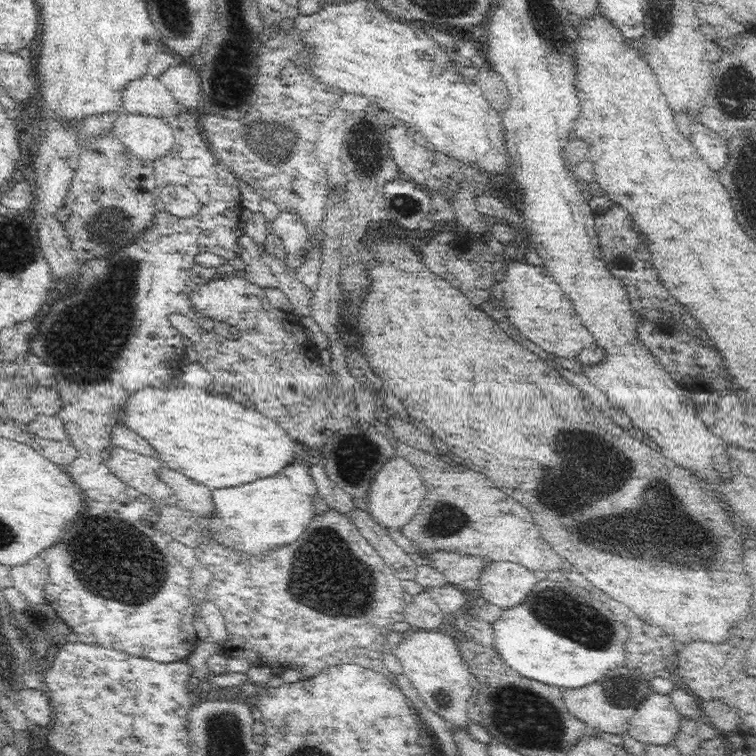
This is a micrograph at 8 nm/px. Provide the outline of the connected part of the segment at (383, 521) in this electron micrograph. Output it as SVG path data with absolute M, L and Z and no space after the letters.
M394 454L390 462L380 469L373 490L370 492L370 506L367 507L369 524L376 530L395 531L400 525L406 525L418 515L420 505L426 498L426 483L417 465L401 454Z

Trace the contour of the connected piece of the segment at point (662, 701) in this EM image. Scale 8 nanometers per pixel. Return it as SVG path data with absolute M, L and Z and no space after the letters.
M653 691L632 716L628 738L644 743L670 742L679 732L682 716L672 704L669 691Z

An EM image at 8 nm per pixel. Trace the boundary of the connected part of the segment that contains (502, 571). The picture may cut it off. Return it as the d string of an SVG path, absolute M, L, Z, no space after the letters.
M499 561L494 563L488 562L475 596L480 596L488 606L498 608L500 612L512 610L512 608L521 606L521 604L529 598L533 598L532 590L534 590L540 577L537 573L526 570L518 564Z

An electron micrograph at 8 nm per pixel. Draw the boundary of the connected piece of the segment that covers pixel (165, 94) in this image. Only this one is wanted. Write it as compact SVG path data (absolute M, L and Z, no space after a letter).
M148 72L128 81L122 90L124 112L171 116L178 111L177 103L167 86Z

